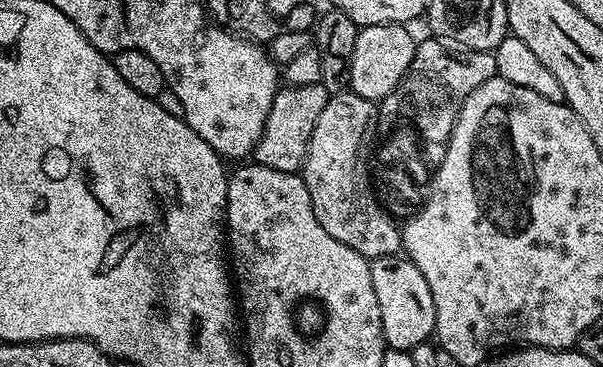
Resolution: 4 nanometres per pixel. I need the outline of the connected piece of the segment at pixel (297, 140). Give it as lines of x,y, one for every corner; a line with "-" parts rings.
321,84
287,85
280,88
273,99
273,107
269,111
261,139
255,144
254,164
273,167
273,171
299,173
305,163
313,127
317,127
317,118
321,111
325,111
328,96
327,88

